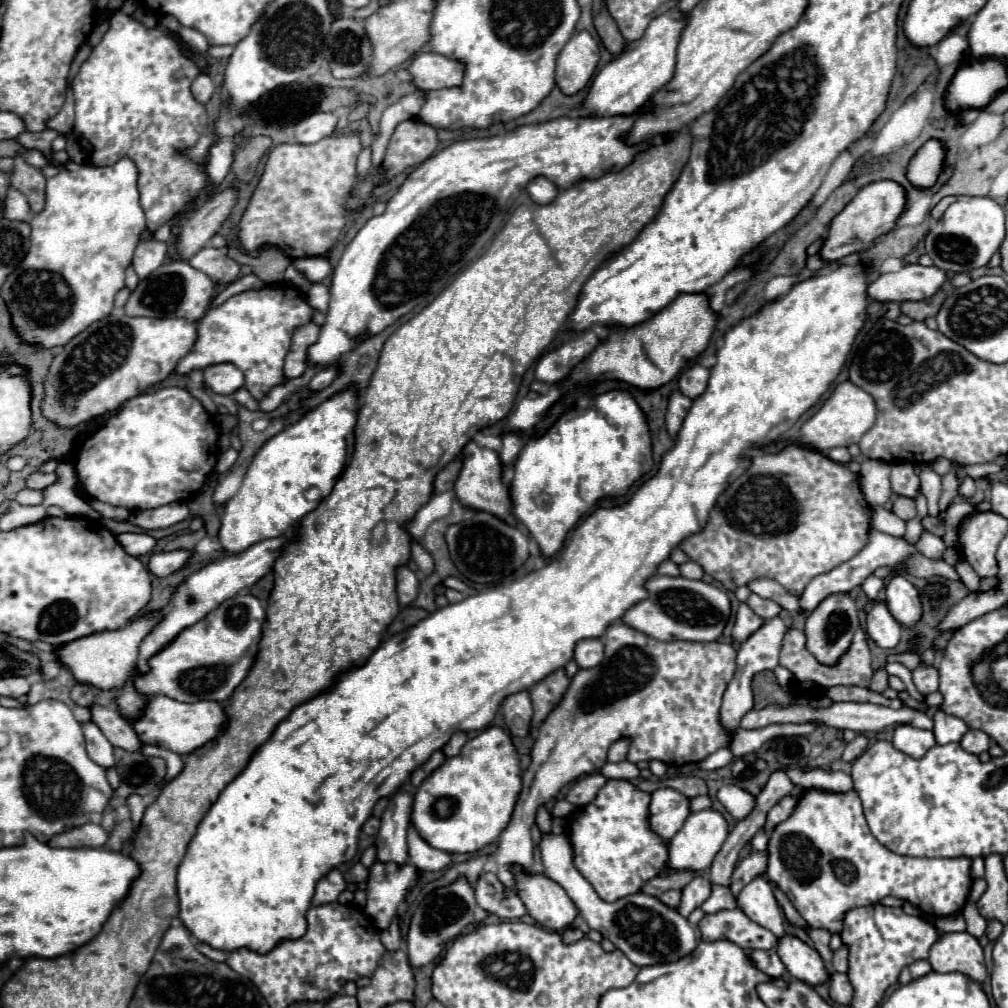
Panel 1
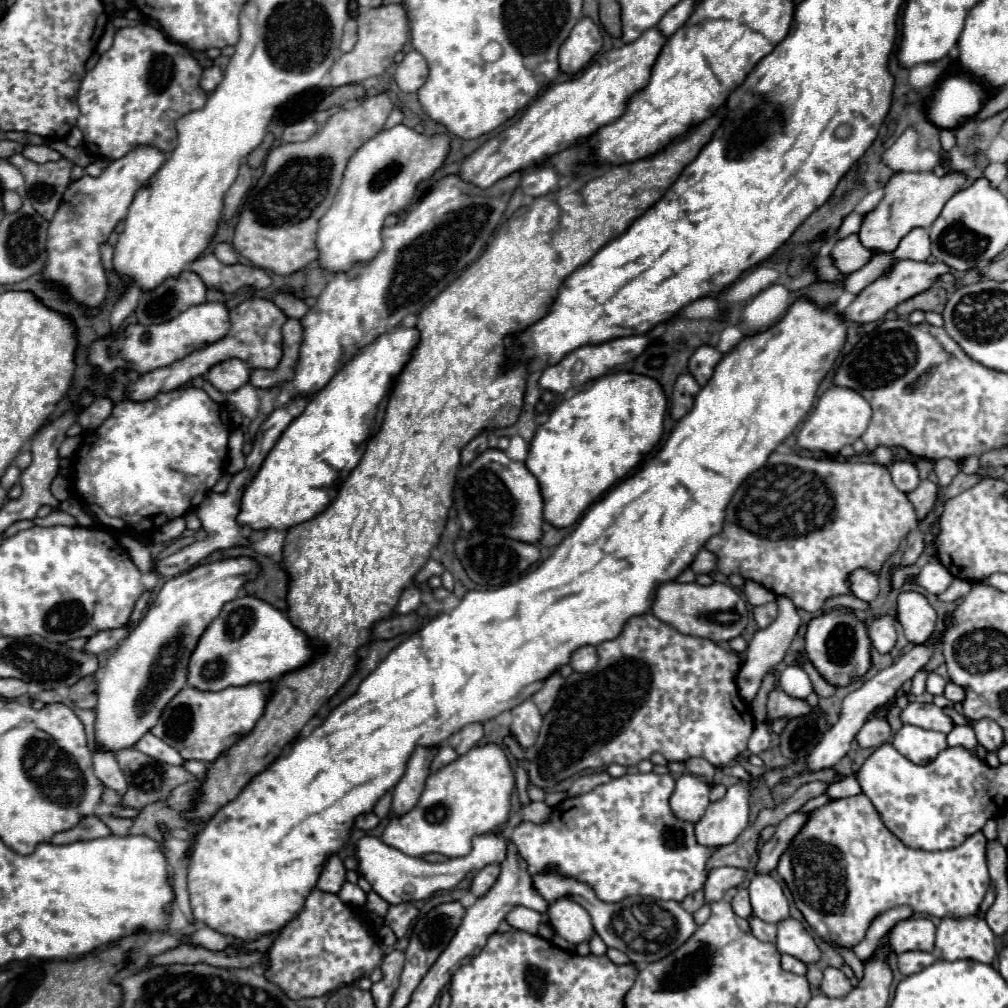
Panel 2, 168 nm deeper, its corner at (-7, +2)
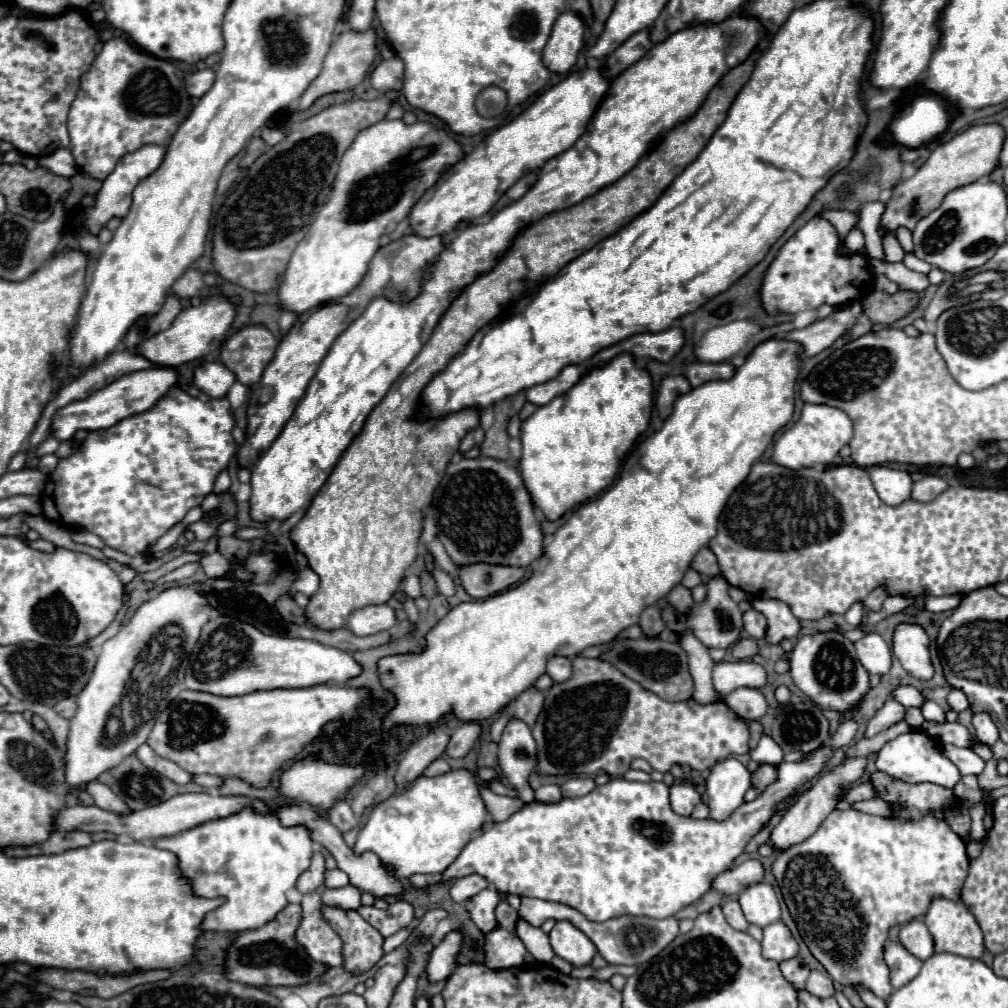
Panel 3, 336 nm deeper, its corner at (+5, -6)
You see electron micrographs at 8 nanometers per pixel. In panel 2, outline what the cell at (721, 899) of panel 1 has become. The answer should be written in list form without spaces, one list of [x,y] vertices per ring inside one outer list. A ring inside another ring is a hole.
[[[739,888],[735,898],[733,898],[733,910],[737,916],[741,918],[751,918],[753,910],[751,910],[751,902],[749,902],[749,892],[745,888]]]

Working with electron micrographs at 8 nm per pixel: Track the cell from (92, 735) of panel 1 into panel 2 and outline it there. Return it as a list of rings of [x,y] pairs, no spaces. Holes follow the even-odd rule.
[[[95,752],[93,754],[93,770],[95,770],[95,776],[101,780],[101,784],[105,788],[115,790],[119,796],[125,794],[127,782],[125,782],[125,776],[119,770],[115,756],[103,756],[103,752]]]

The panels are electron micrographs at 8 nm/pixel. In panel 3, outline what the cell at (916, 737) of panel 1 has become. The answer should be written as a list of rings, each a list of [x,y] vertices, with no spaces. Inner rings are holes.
[[[911,730],[907,734],[897,736],[895,740],[887,742],[877,752],[875,766],[877,766],[877,770],[881,770],[881,772],[885,772],[893,778],[899,778],[903,782],[935,782],[935,784],[953,788],[961,778],[957,766],[943,756],[939,744],[933,738],[929,738],[929,736],[925,736],[923,732],[917,732],[917,730]]]

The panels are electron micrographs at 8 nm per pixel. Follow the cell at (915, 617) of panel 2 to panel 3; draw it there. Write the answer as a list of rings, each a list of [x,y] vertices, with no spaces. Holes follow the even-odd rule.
[[[901,622],[893,632],[893,654],[901,666],[915,678],[929,680],[933,676],[933,666],[929,658],[929,636],[923,626]]]

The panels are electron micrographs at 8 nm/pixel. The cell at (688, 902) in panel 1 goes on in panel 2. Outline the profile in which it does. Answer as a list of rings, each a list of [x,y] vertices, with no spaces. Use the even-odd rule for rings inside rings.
[[[721,866],[721,868],[713,868],[707,884],[705,884],[705,898],[707,904],[721,900],[723,894],[729,888],[737,888],[743,884],[743,880],[747,878],[747,870],[745,868],[731,868],[731,866]]]

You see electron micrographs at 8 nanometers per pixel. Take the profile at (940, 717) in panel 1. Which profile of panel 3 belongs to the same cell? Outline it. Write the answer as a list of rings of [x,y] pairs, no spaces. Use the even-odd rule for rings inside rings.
[[[945,744],[943,754],[959,768],[959,772],[963,776],[971,776],[971,774],[977,776],[985,768],[985,762],[969,748],[959,748],[959,746],[953,746],[953,744]]]

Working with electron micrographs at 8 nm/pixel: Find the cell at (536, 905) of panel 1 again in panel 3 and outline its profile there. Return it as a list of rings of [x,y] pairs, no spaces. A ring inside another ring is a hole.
[[[559,920],[555,924],[549,932],[549,940],[553,952],[573,966],[587,966],[595,956],[595,944],[591,944],[591,940],[567,920]]]

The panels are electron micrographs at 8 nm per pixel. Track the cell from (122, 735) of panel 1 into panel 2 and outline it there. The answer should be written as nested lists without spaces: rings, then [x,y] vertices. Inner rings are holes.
[[[147,732],[147,736],[143,736],[143,740],[139,740],[139,744],[135,744],[135,748],[159,762],[167,762],[167,764],[175,764],[175,766],[183,766],[183,762],[185,762],[173,746],[159,740],[151,732]]]

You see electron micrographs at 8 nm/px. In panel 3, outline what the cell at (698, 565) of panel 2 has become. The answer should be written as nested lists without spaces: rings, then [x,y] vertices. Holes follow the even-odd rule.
[[[701,548],[697,552],[697,556],[691,562],[691,568],[699,574],[705,574],[709,578],[717,578],[719,576],[719,566],[717,566],[717,558],[709,548]]]

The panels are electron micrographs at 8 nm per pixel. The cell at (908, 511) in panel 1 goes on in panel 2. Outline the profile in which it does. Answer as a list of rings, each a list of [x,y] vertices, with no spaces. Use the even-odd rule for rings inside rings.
[[[925,478],[925,480],[921,480],[921,484],[913,492],[907,494],[909,500],[913,502],[919,518],[925,518],[933,510],[935,500],[937,500],[937,490],[939,490],[939,486],[933,480]]]

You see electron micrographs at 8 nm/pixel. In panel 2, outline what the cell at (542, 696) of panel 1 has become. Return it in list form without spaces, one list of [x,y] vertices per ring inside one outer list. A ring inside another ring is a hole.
[[[553,672],[553,674],[545,680],[543,688],[533,694],[533,702],[537,704],[537,708],[539,708],[539,712],[541,712],[543,716],[551,710],[551,706],[553,706],[555,698],[557,698],[557,692],[559,692],[561,686],[563,686],[561,674],[559,674],[559,672]]]

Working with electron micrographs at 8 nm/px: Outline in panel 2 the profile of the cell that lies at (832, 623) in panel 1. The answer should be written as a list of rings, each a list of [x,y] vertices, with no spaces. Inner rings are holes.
[[[835,610],[813,618],[807,624],[807,642],[805,654],[817,672],[833,686],[845,688],[855,680],[861,680],[871,668],[871,642],[867,636],[867,628],[851,610]]]

